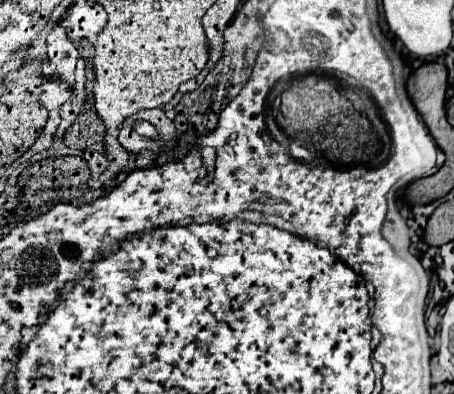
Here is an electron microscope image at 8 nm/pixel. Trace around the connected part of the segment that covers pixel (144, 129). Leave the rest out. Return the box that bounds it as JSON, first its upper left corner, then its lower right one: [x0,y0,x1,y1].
[135,122,159,140]

